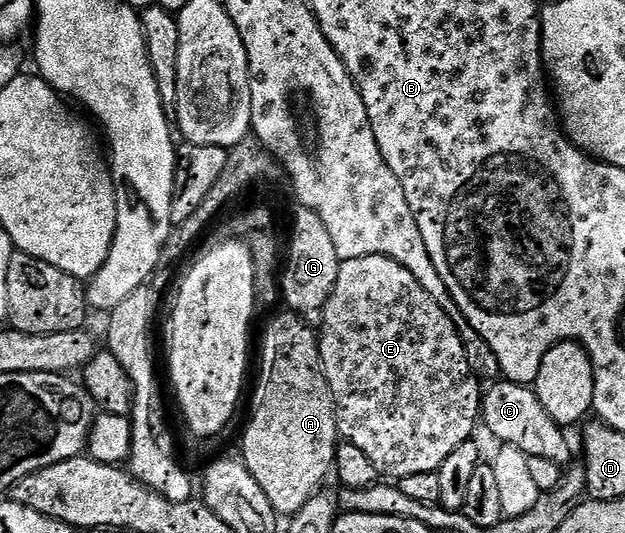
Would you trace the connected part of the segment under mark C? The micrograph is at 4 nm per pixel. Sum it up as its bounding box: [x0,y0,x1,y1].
[482,381,573,465]

